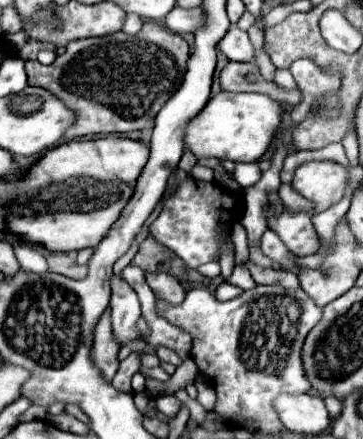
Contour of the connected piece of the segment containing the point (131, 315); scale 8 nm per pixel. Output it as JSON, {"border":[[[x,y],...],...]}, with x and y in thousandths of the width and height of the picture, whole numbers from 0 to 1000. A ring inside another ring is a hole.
{"border":[[[306,636],[306,731],[311,768],[339,790],[361,777],[388,772],[377,731],[388,727],[388,695],[377,667],[350,649],[350,640]]]}

